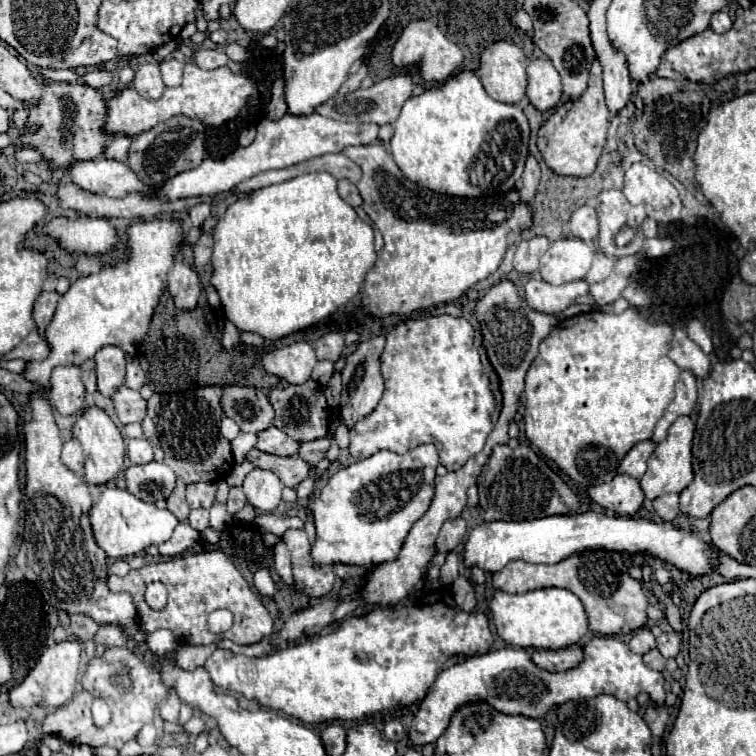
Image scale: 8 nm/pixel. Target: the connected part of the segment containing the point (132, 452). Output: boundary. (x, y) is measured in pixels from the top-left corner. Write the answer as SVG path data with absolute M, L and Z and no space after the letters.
M145 438L139 440L129 440L127 444L127 456L131 460L131 464L147 464L153 460L153 448Z

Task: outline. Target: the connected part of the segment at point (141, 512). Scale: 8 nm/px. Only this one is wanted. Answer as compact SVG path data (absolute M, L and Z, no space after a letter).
M107 488L97 500L97 504L93 504L93 508L89 510L89 520L93 526L95 542L107 552L109 558L141 554L151 544L161 544L169 540L173 528L179 524L179 520L167 508L159 510L155 504L143 502L131 492L121 488Z

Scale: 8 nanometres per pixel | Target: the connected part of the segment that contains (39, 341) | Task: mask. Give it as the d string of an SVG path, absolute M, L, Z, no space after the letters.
M33 330L27 338L23 338L23 342L19 346L15 346L11 352L5 354L7 360L13 358L23 358L23 360L45 360L51 352L51 346L47 344L47 340L43 336L37 334L37 330Z

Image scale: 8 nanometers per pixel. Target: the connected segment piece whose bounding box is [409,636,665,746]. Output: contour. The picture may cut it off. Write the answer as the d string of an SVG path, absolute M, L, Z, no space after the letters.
M593 636L585 644L585 660L565 672L547 672L533 664L531 654L525 648L489 650L481 656L467 658L455 666L445 668L429 696L419 704L409 732L409 746L433 744L449 726L451 716L469 702L483 700L503 714L521 714L527 718L545 718L553 706L577 700L589 700L599 694L611 694L623 702L635 698L639 692L647 692L655 704L665 702L663 676L643 664L639 654L633 654L629 646L613 636Z

